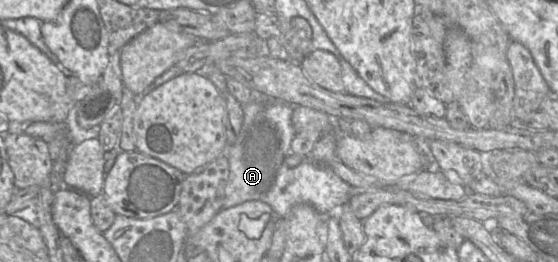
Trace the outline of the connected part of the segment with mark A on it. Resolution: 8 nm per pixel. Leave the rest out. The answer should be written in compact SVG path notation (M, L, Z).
M253 88L252 101L242 105L243 120L235 143L226 149L229 161L230 174L225 188L223 209L244 203L246 201L262 201L274 210L278 218L286 217L289 211L299 203L312 205L321 215L334 214L341 206L347 203L356 194L363 193L370 188L354 188L337 176L327 165L321 161L305 160L296 167L289 167L285 158L290 155L291 143L295 136L292 123L294 105L280 99L270 99Z

